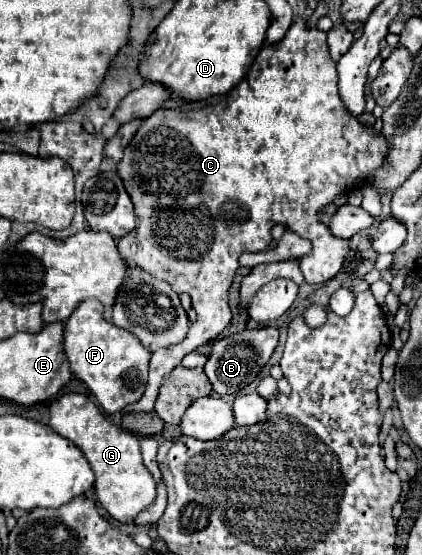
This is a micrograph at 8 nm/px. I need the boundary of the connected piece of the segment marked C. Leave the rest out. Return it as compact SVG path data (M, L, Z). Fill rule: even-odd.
M297 17L283 41L265 45L249 75L221 101L199 109L157 109L141 123L133 141L127 145L117 173L125 181L125 189L135 205L137 227L117 241L119 253L131 267L141 267L155 279L169 283L177 293L189 293L197 311L197 323L189 327L183 343L153 353L145 395L135 405L123 409L123 413L153 411L161 379L187 353L219 337L231 323L227 299L239 269L239 257L245 251L263 251L269 247L273 225L283 223L289 231L313 243L313 251L299 264L307 283L323 283L339 273L349 251L349 241L335 239L329 227L319 221L319 213L335 197L351 191L355 183L369 181L377 169L385 167L387 139L345 111L337 91L335 65L329 59L327 35L317 27L309 27L303 17ZM259 59L269 59L269 63L263 65Z

